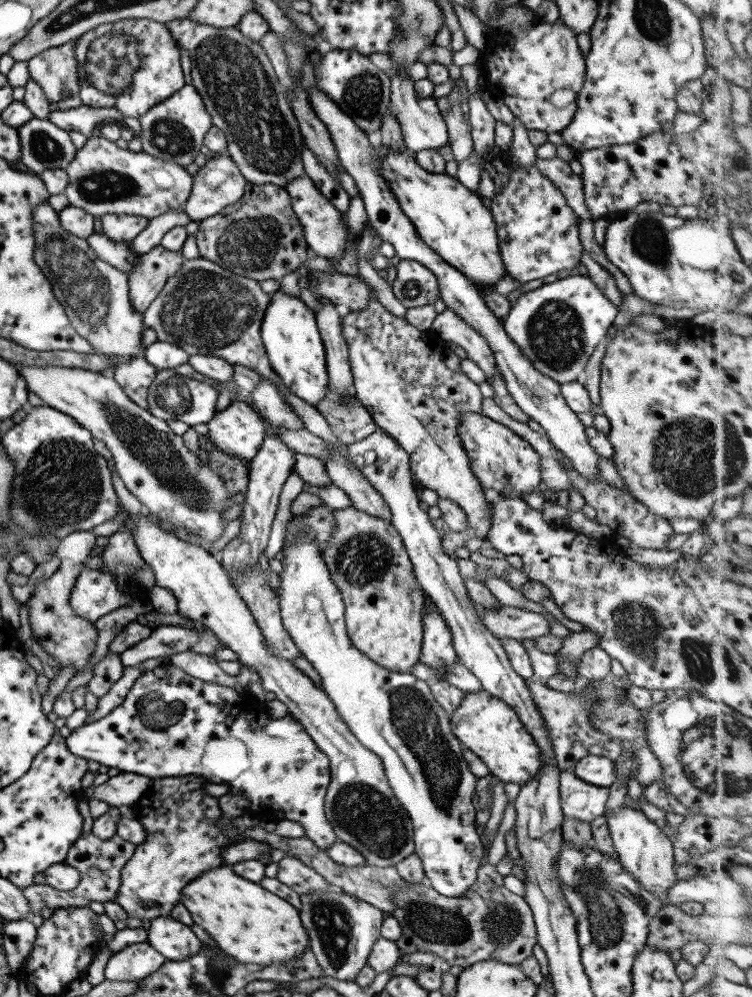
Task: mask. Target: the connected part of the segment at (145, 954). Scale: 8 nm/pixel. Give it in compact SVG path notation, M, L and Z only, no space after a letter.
M147 941L130 944L108 960L104 971L105 980L142 980L156 972L166 961Z

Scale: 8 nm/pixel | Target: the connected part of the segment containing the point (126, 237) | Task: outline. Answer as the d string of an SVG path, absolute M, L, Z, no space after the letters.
M118 214L98 215L103 234L113 242L128 242L137 238L149 221L143 217Z

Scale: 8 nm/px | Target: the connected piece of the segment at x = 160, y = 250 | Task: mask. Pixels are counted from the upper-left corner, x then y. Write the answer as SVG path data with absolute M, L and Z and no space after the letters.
M161 244L141 255L129 273L132 308L144 312L185 262L182 252L171 252Z

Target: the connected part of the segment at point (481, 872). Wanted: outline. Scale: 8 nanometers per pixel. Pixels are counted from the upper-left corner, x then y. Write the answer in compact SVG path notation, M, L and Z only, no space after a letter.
M492 864L481 865L478 869L476 882L458 898L442 896L442 894L438 893L437 890L434 890L434 888L432 888L428 883L406 882L406 880L402 880L400 890L396 890L396 892L394 892L394 905L396 905L396 908L392 910L390 916L396 917L396 919L400 921L400 926L402 927L402 934L400 935L400 938L395 940L400 955L413 954L414 952L434 952L438 957L446 960L450 966L457 964L463 966L463 968L466 968L475 962L487 961L490 959L498 959L500 962L519 965L520 962L526 960L526 958L533 956L533 946L538 943L535 920L533 918L533 912L530 905L526 902L524 897L514 894L506 888L504 885L504 877L498 873L496 866Z

